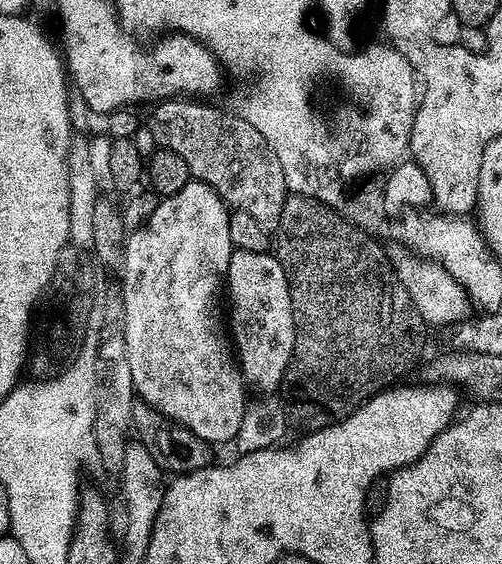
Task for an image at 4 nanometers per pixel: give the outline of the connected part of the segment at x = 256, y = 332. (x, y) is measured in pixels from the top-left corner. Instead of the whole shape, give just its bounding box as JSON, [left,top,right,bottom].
[227,249,297,392]

